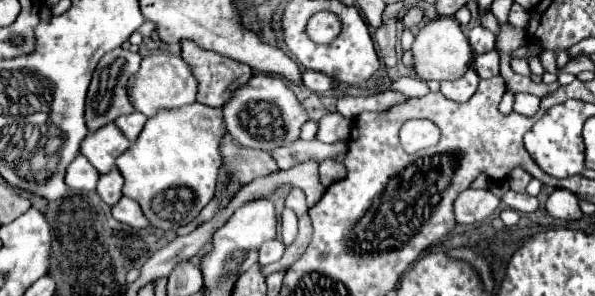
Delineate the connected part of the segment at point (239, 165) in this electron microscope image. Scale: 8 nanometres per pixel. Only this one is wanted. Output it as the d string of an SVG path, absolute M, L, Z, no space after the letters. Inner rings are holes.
M225 133L219 149L221 149L221 159L223 159L221 177L227 177L227 173L235 173L239 181L249 183L257 177L263 177L279 169L267 151L239 147L229 133Z

